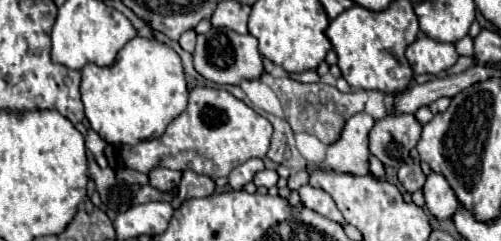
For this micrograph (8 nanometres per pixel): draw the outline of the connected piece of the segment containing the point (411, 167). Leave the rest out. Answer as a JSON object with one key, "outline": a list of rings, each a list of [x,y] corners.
{"outline":[[[407,162],[407,164],[403,164],[403,166],[399,168],[399,172],[397,172],[397,178],[399,178],[401,186],[403,186],[407,192],[411,192],[411,194],[413,194],[415,190],[423,188],[423,184],[425,184],[425,174],[423,174],[423,170],[419,168],[417,162]]]}

